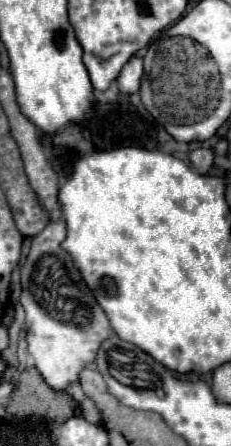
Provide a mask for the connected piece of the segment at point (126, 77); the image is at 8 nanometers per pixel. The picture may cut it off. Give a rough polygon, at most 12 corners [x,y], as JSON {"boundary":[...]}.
{"boundary":[[129,58],[123,66],[117,86],[125,94],[139,90],[143,60]]}

